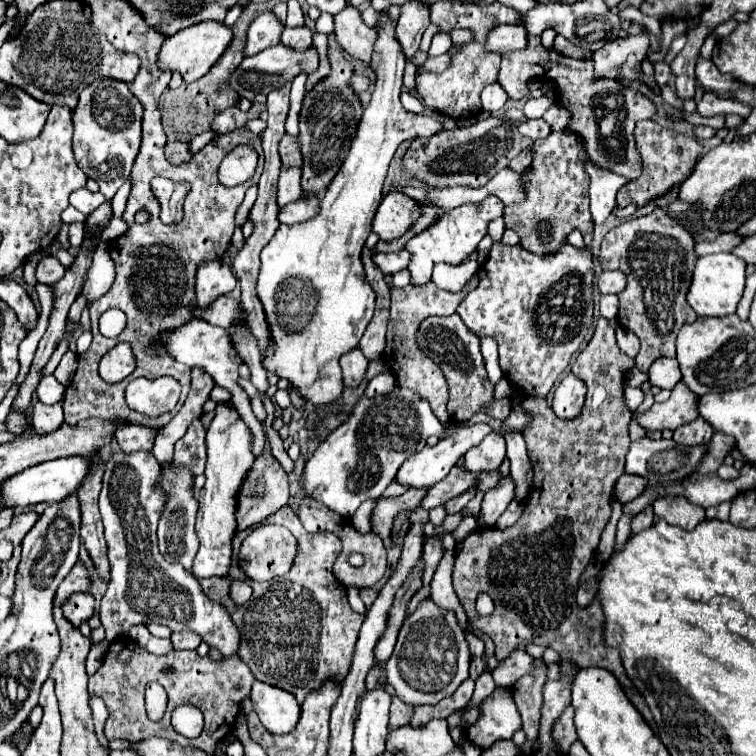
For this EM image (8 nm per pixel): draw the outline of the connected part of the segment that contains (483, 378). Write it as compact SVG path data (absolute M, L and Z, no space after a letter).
M454 313L450 317L430 317L420 323L416 331L416 343L420 351L430 357L440 369L444 371L444 377L448 381L448 413L454 423L470 419L476 411L480 411L486 403L490 403L494 385L488 381L484 357L480 353L480 339L474 335L474 331L468 331L464 321Z

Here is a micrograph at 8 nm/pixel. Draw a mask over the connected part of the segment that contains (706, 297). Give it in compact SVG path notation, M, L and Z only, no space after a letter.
M716 253L698 257L692 285L688 291L688 303L700 317L722 317L736 311L736 305L744 293L746 265L732 253Z

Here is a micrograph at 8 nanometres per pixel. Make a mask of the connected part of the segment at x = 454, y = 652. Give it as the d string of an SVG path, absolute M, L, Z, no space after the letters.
M424 599L414 615L410 615L402 625L394 653L386 663L386 673L388 683L396 689L396 695L404 703L434 705L452 695L458 685L468 679L468 667L470 651L456 617L450 611L434 605L432 599Z

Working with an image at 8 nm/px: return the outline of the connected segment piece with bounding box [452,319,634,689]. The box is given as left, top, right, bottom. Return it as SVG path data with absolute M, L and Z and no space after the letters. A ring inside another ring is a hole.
M600 319L596 323L592 341L572 365L572 371L576 371L578 379L582 379L588 387L582 413L574 421L562 421L548 409L546 399L526 397L522 401L522 407L524 411L528 411L530 417L528 427L524 427L524 439L530 463L534 467L534 485L526 499L522 517L504 531L480 529L468 535L456 551L456 563L452 573L456 595L470 619L470 625L492 637L492 641L496 643L498 661L508 657L518 643L534 639L536 645L550 645L552 649L556 649L560 661L572 661L576 663L576 667L608 669L624 689L632 687L624 673L620 653L616 649L614 653L608 653L608 647L602 641L604 615L600 603L592 601L592 605L588 605L586 609L580 609L576 605L578 577L584 573L586 565L590 563L590 557L598 549L600 535L610 519L612 487L616 485L616 479L624 473L624 457L630 447L628 423L632 417L632 411L628 411L624 403L624 379L632 367L634 359L618 349L612 325L608 323L608 319ZM482 591L494 599L496 611L492 615L492 621L482 621L474 609L474 599Z

